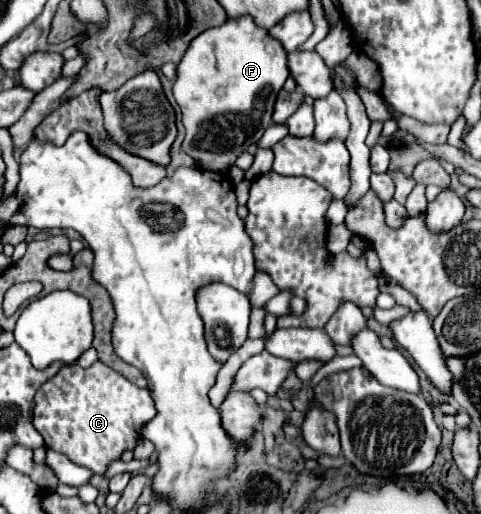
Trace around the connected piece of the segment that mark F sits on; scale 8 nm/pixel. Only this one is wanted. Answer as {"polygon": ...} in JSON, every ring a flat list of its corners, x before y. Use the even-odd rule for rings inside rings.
{"polygon":[[231,18,225,24,199,34,189,44,185,58,181,58,181,62,177,64,177,78,173,84,173,96,181,108,181,122,185,126,185,140,181,144,181,150,189,154,201,168,227,172,229,166,233,166,235,158,245,152,245,142,247,148,259,142,263,132,271,124,273,104,287,76,287,52,283,50,281,42,261,30,253,22,253,18]]}

